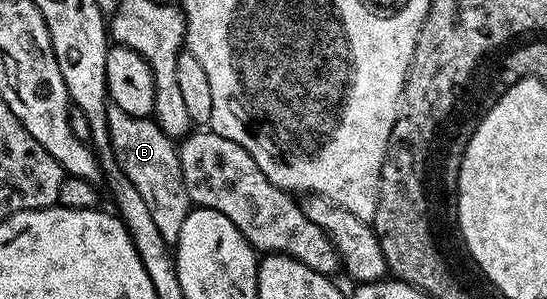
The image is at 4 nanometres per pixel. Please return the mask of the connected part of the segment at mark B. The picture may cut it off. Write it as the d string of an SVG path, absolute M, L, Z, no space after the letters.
M110 105L108 111L109 143L113 155L117 157L119 168L127 176L127 180L135 184L139 196L143 196L143 201L159 227L159 236L163 236L163 240L170 244L177 243L191 203L187 188L183 184L181 156L174 139L168 138L152 117L127 116L127 112L114 105Z

